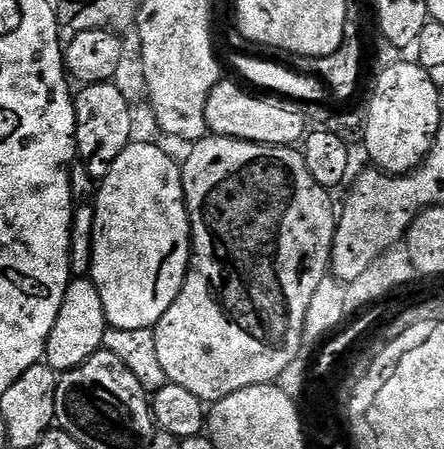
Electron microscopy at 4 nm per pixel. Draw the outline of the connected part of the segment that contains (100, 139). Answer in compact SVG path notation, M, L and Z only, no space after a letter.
M114 81L93 82L82 87L83 90L74 95L75 100L75 149L78 161L97 180L101 180L113 168L113 160L125 152L125 148L133 141L131 135L131 106L127 103L127 98L115 87Z

